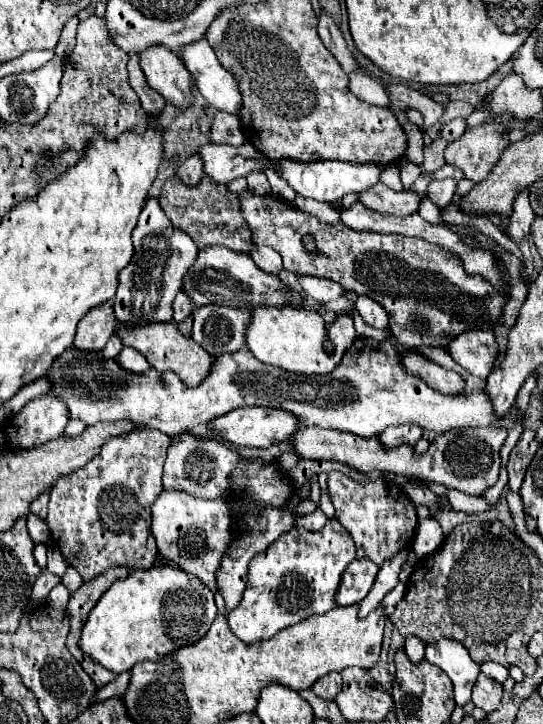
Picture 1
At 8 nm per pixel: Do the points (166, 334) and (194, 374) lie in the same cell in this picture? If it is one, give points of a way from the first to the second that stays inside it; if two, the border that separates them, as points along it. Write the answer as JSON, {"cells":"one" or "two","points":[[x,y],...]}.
{"cells":"one","points":[[184,351]]}

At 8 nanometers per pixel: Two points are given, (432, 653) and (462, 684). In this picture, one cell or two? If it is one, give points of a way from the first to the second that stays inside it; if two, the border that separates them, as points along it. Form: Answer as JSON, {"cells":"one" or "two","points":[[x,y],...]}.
{"cells":"one","points":[[433,659],[450,669],[456,678]]}

